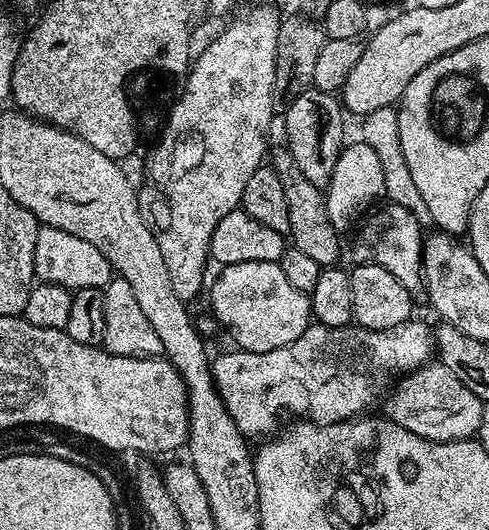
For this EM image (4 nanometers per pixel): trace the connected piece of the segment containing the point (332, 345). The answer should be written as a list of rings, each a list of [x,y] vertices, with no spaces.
[[[410,320],[404,322],[402,326],[396,326],[391,330],[372,330],[371,328],[363,328],[356,324],[340,326],[339,328],[331,328],[320,324],[311,324],[307,328],[307,332],[303,332],[303,336],[299,336],[299,340],[295,340],[289,346],[283,348],[275,348],[271,352],[263,352],[256,354],[255,352],[247,352],[246,350],[230,349],[230,354],[221,354],[212,359],[211,365],[213,368],[213,380],[217,383],[217,391],[221,393],[223,404],[227,408],[227,412],[235,424],[239,428],[239,432],[244,434],[246,439],[254,440],[253,438],[261,438],[260,440],[268,439],[270,436],[276,435],[279,430],[277,421],[280,420],[281,414],[297,414],[298,419],[324,424],[327,422],[346,422],[348,418],[356,418],[364,415],[365,410],[377,398],[377,374],[381,378],[389,378],[392,374],[396,376],[404,376],[411,370],[417,370],[430,361],[435,354],[435,330],[431,325],[428,326],[425,322],[417,322],[418,320]]]

